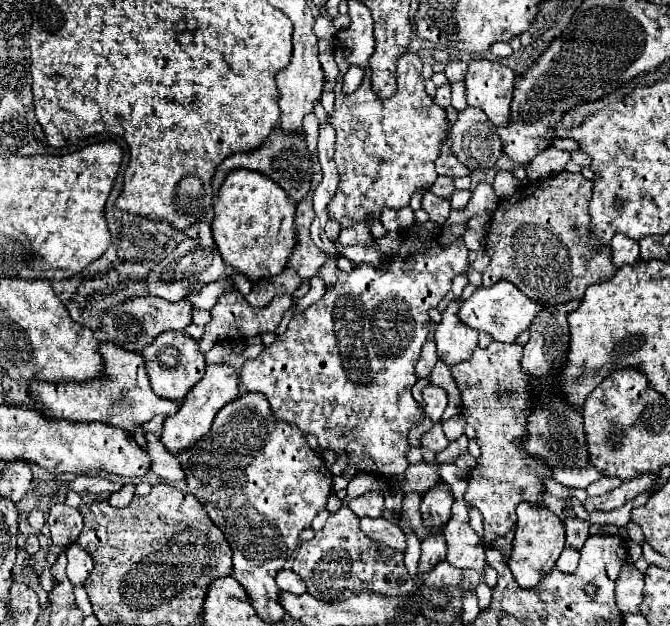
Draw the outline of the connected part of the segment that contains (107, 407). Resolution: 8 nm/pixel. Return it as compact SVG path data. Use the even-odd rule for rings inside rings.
M111 341L99 345L99 355L103 359L103 373L99 379L85 383L45 383L31 381L29 395L37 407L55 419L74 422L102 422L127 431L133 425L143 425L155 415L173 415L179 409L179 401L165 401L157 397L149 385L149 377L143 365L143 357L137 351L127 351Z

